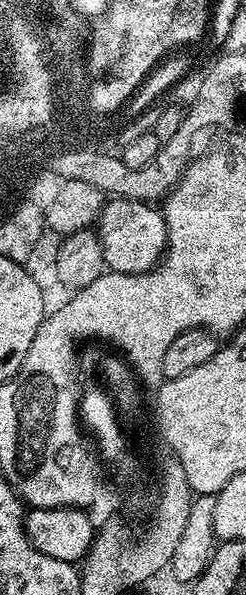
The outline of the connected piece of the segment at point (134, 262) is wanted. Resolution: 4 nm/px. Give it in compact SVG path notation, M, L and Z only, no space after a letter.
M111 196L103 204L96 232L111 273L147 273L162 260L166 251L166 220L153 204Z

